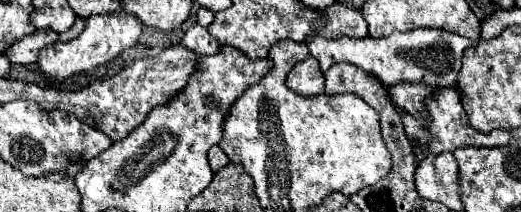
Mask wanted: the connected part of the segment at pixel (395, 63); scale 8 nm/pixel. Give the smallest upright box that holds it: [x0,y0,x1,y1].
[307,29,479,87]

